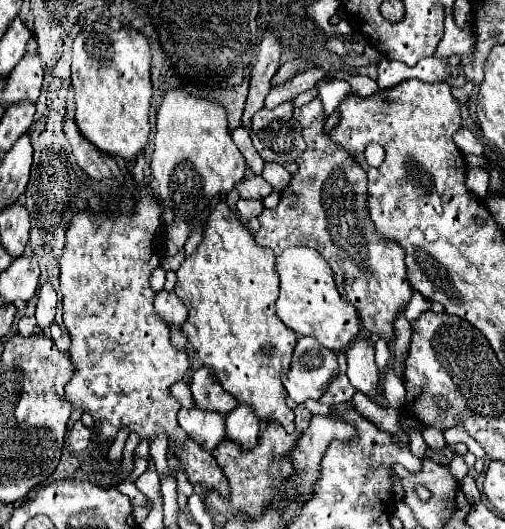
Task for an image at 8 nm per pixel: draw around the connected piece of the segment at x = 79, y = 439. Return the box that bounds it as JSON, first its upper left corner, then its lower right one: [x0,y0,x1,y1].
[69,422,93,452]

